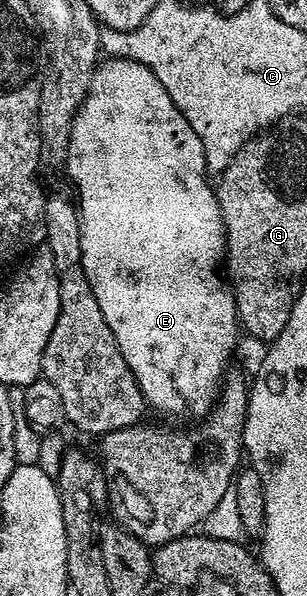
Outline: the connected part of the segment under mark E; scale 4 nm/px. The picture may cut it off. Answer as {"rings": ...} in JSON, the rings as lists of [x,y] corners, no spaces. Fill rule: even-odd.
{"rings":[[[109,58],[98,63],[93,81],[89,83],[89,92],[81,104],[81,111],[73,120],[73,133],[69,139],[69,176],[77,183],[76,203],[81,213],[81,245],[83,246],[83,270],[87,274],[87,282],[95,294],[95,302],[99,302],[99,310],[103,310],[103,318],[107,318],[107,326],[111,326],[111,334],[115,334],[119,350],[131,370],[131,374],[141,385],[141,393],[145,395],[146,405],[150,409],[158,408],[169,416],[181,416],[184,412],[193,412],[197,418],[204,418],[213,411],[217,403],[227,371],[229,359],[233,356],[233,347],[237,344],[237,336],[233,332],[221,332],[225,327],[237,328],[239,321],[233,307],[233,294],[226,281],[217,273],[217,267],[222,267],[225,255],[225,223],[217,205],[217,197],[211,187],[207,172],[193,172],[193,148],[205,148],[191,130],[187,118],[173,105],[173,100],[167,94],[165,87],[155,78],[155,74],[138,60],[122,60]]]}

